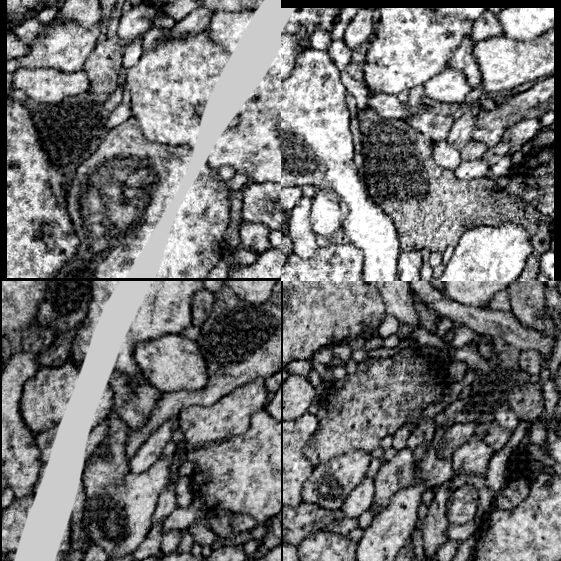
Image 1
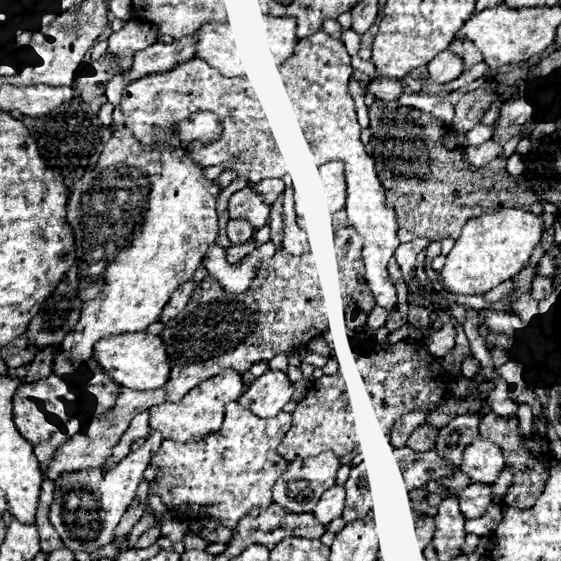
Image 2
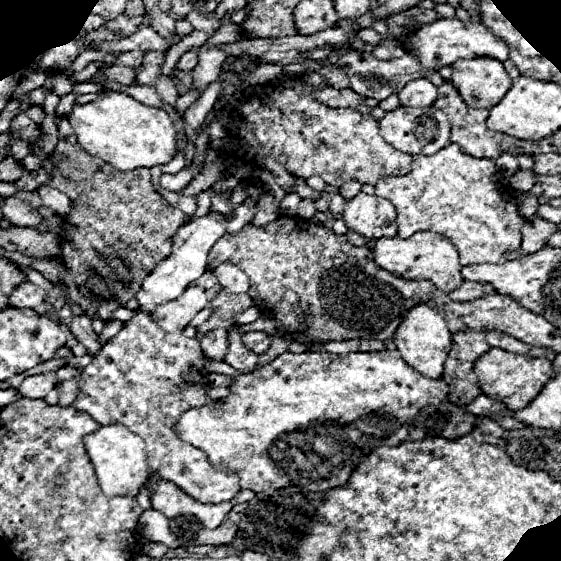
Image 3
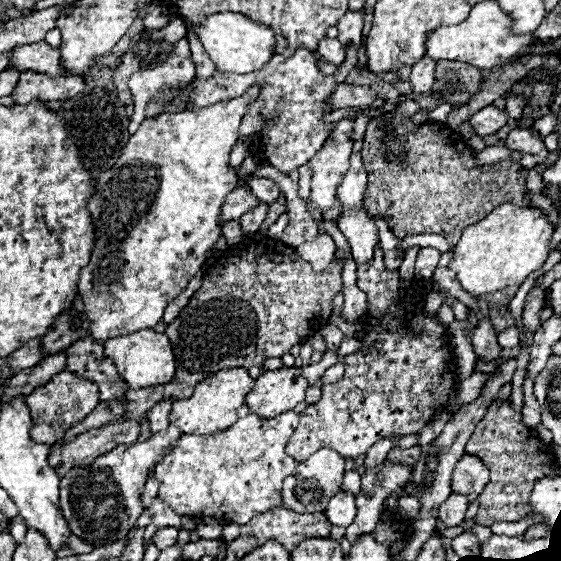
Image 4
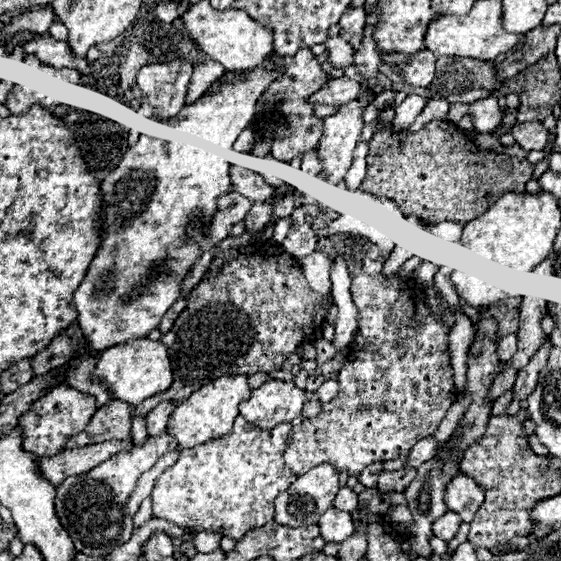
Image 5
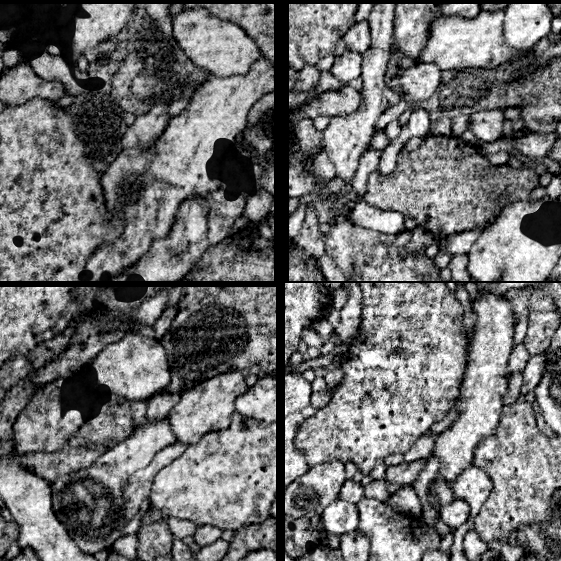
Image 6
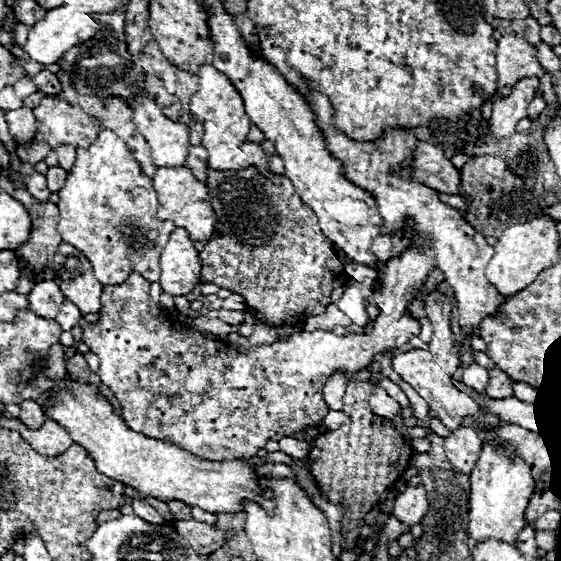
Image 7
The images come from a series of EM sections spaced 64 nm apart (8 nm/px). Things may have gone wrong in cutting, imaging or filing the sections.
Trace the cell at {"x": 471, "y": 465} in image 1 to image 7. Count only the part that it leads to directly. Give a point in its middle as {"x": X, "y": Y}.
{"x": 50, "y": 440}

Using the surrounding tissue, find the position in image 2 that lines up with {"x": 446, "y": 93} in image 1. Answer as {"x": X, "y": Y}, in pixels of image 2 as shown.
{"x": 448, "y": 72}

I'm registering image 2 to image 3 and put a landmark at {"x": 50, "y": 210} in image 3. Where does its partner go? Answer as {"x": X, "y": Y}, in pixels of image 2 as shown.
{"x": 488, "y": 140}

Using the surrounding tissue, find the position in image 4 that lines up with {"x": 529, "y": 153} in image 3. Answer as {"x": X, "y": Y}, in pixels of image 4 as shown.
{"x": 227, "y": 554}

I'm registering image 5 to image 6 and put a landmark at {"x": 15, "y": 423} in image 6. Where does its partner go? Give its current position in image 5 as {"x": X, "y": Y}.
{"x": 16, "y": 429}

